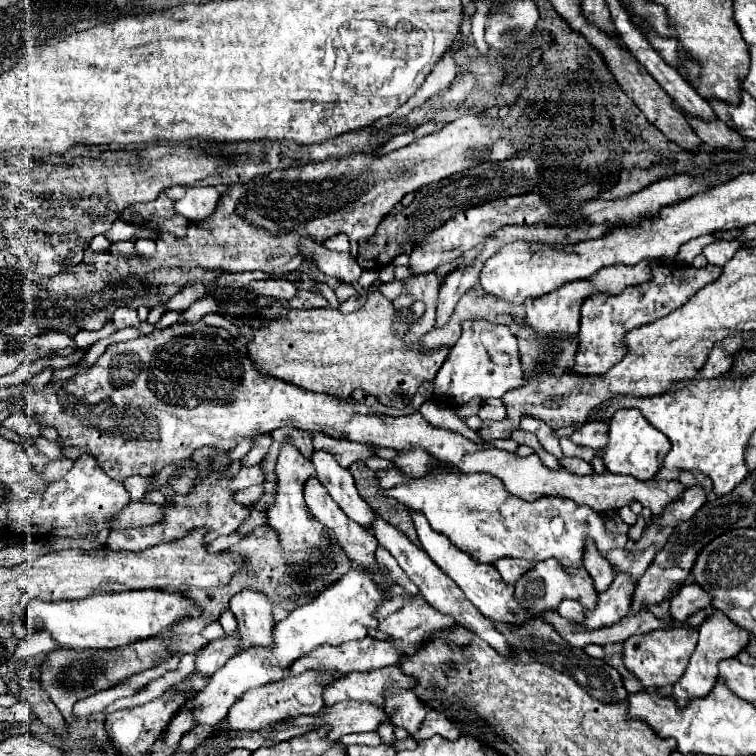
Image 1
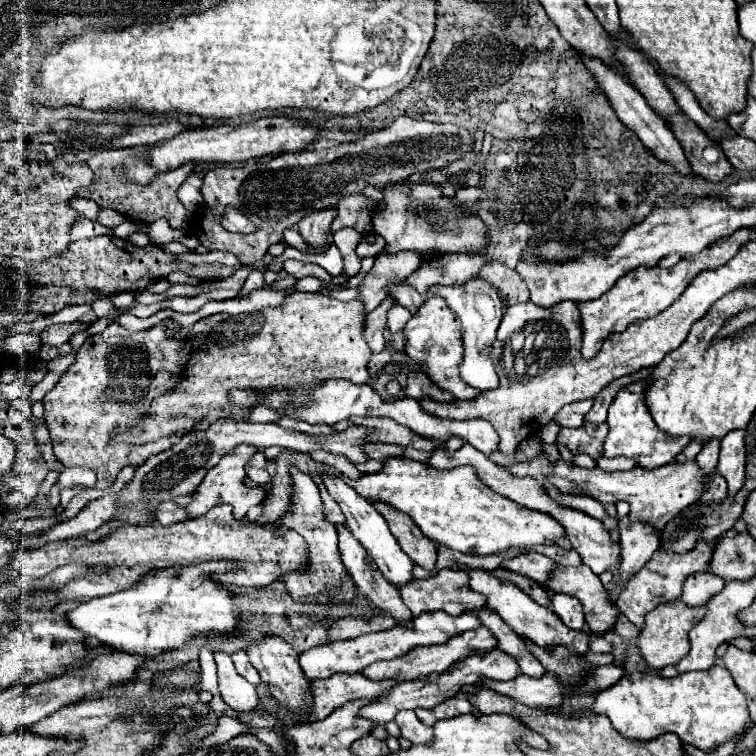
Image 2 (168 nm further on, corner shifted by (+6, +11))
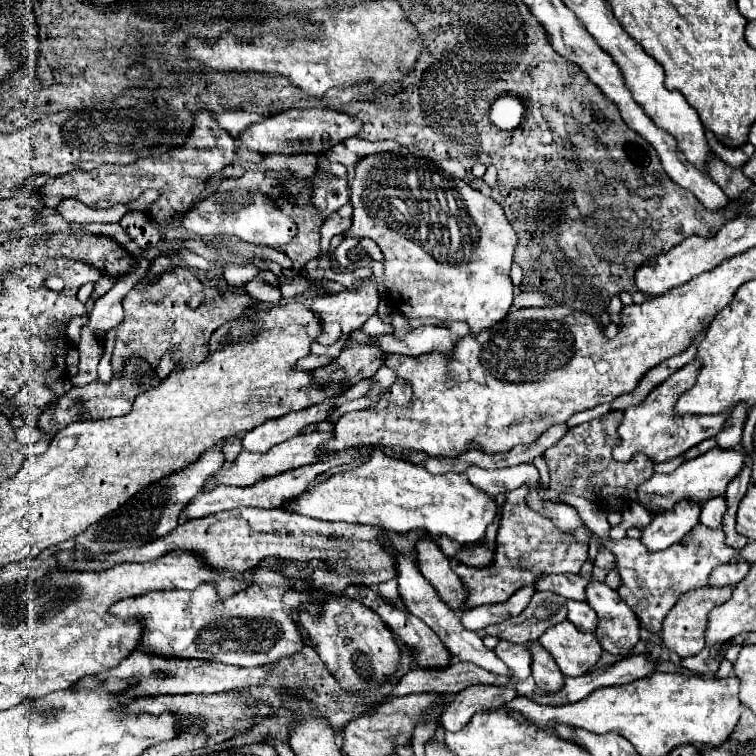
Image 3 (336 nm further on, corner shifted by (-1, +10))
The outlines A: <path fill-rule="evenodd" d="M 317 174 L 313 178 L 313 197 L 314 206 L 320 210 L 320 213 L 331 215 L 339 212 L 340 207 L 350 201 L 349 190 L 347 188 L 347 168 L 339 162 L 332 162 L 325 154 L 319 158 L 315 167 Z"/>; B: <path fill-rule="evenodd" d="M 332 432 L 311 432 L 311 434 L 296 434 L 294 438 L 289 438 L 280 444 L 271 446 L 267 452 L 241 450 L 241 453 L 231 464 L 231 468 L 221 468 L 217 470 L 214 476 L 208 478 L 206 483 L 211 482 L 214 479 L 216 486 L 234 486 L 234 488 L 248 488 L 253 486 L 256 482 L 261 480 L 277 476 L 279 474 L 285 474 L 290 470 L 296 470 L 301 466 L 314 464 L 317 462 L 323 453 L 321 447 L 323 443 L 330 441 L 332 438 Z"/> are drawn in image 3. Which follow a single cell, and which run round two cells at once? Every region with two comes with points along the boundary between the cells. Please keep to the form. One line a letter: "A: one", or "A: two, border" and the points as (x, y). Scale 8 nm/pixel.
A: one
B: one

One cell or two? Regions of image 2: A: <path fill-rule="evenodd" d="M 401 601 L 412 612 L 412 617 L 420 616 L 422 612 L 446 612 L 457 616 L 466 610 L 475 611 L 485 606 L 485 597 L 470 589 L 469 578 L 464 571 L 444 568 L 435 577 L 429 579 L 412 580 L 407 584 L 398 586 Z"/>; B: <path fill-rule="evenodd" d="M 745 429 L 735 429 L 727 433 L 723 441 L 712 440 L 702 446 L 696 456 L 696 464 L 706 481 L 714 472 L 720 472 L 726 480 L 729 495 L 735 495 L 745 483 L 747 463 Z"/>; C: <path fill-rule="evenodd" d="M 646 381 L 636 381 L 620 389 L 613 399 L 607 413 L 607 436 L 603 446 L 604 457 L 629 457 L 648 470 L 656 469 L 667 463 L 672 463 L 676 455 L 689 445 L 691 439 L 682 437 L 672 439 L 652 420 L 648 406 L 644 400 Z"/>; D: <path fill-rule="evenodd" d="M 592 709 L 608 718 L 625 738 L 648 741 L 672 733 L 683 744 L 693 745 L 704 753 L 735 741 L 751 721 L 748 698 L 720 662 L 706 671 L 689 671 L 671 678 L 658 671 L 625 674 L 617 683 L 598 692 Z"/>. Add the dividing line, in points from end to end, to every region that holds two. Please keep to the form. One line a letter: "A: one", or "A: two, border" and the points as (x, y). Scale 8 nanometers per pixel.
A: one
B: two, border (720, 441), (718, 459), (715, 466), (717, 471)
C: one
D: one

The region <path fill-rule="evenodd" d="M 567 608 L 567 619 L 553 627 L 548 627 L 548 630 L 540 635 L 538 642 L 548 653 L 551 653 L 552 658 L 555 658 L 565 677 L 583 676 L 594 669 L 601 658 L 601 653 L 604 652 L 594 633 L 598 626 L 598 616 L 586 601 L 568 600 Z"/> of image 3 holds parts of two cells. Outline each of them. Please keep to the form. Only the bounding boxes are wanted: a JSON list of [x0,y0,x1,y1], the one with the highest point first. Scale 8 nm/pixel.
[[567,600,598,633],[538,619,604,677]]

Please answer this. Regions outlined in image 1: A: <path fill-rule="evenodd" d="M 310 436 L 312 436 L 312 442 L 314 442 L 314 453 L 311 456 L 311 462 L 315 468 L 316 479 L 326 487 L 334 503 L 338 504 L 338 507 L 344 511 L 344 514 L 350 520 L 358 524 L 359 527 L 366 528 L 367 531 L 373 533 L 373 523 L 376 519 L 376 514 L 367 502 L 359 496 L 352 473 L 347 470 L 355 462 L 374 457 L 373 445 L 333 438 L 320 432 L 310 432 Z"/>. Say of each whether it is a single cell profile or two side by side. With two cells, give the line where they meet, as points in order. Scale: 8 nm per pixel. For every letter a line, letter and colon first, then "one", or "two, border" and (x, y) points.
A: two, border (314, 451), (325, 451), (339, 465), (346, 469)

